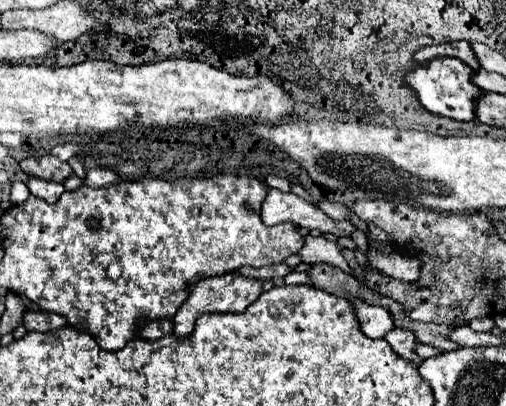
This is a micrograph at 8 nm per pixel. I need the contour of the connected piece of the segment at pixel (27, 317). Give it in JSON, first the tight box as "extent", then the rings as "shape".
{"extent":[22,312,66,332],"shape":[[[24,312],[22,324],[28,332],[46,332],[46,330],[58,330],[66,326],[66,318],[60,318],[56,314],[46,314],[46,312]]]}

